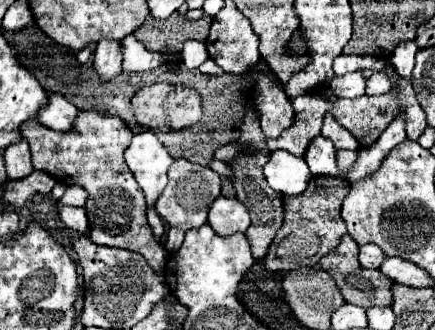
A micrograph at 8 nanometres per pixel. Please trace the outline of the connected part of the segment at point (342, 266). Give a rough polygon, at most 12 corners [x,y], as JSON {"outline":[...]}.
{"outline":[[346,234],[320,260],[346,302],[392,306],[392,284],[358,262]]}

